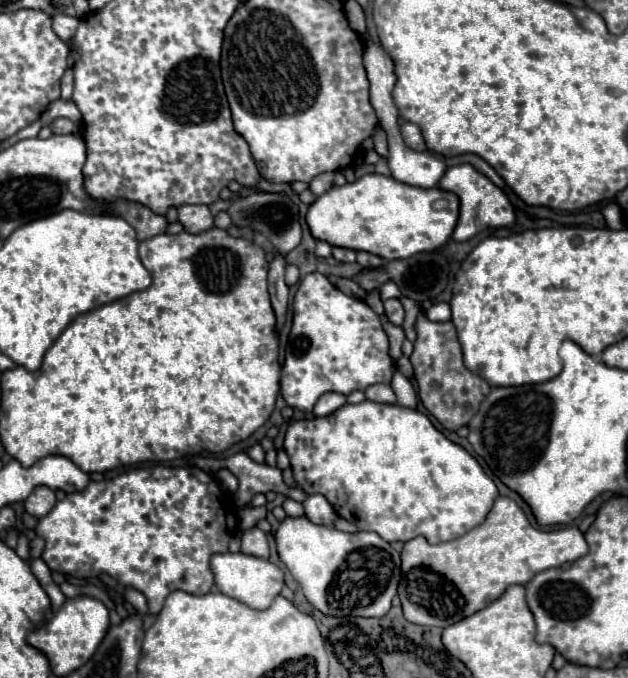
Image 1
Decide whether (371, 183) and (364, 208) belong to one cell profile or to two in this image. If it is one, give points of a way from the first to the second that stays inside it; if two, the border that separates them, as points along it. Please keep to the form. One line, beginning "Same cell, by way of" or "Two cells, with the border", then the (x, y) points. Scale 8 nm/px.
Same cell, by way of (368, 196)

